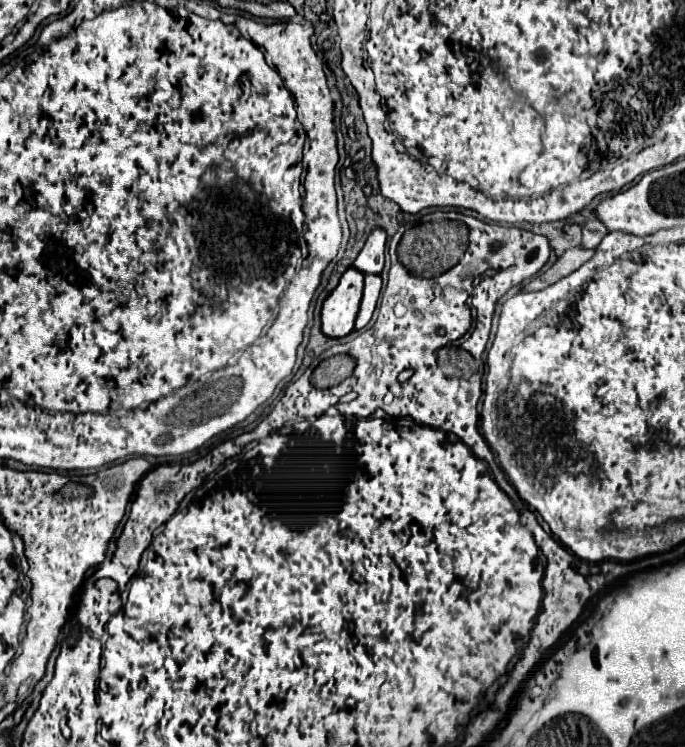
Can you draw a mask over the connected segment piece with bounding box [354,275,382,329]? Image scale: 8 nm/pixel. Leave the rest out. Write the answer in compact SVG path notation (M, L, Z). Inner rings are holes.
M364 275L364 295L362 295L362 303L360 303L360 311L358 311L354 329L362 329L370 321L370 317L376 309L378 297L380 297L380 289L382 289L380 275Z

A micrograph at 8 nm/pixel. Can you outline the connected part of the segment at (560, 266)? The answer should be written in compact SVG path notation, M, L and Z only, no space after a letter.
M572 247L572 249L566 249L562 253L562 257L548 269L540 275L540 281L544 281L546 285L552 285L556 283L558 279L570 275L572 271L576 271L580 265L584 265L590 257L594 255L594 249L578 249L578 247Z

